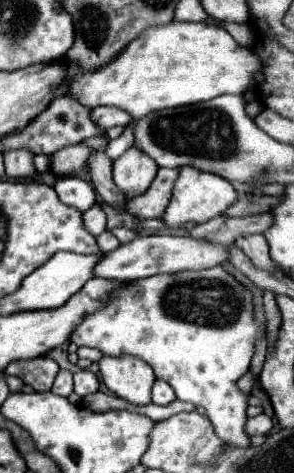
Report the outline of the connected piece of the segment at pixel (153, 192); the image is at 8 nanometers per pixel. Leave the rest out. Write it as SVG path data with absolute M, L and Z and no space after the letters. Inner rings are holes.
M158 168L158 174L152 186L138 198L132 198L128 204L130 214L138 218L158 218L166 210L166 202L172 196L174 182L178 178L180 168Z

